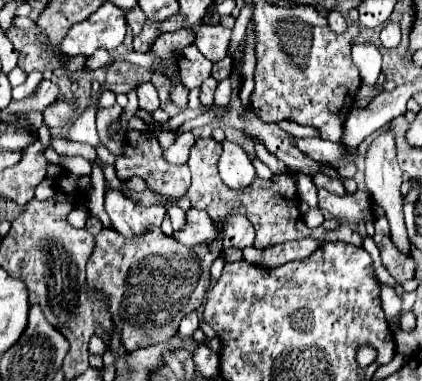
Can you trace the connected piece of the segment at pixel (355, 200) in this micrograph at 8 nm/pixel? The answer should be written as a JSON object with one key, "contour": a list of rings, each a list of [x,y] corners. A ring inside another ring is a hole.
{"contour":[[[324,188],[318,190],[318,206],[326,214],[336,218],[346,218],[350,222],[366,222],[374,220],[372,216],[372,198],[366,190],[358,190],[354,194],[336,196]]]}

